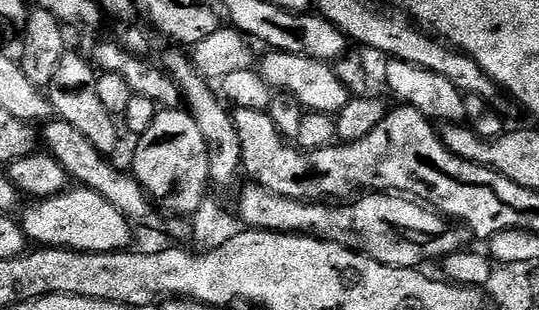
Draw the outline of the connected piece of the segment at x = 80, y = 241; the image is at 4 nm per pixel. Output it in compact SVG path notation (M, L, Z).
M70 187L62 196L30 203L19 223L34 245L46 248L70 248L76 252L124 252L133 240L134 225L107 198L95 190Z

